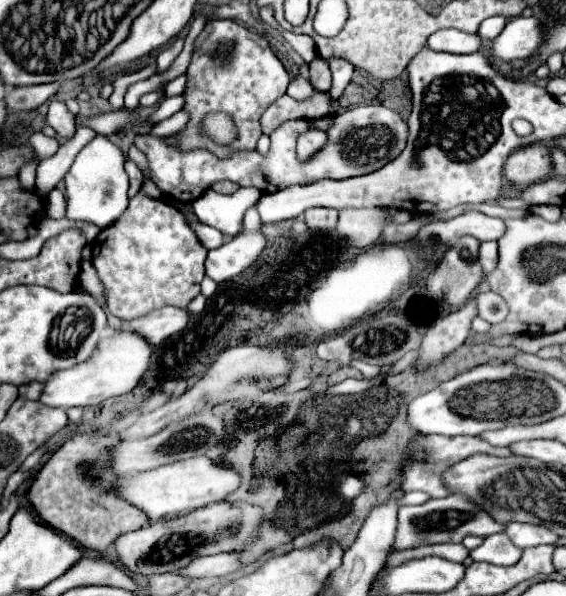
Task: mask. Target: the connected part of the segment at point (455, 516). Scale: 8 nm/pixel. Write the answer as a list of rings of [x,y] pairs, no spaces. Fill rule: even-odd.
[[[449,495],[443,499],[429,499],[423,505],[415,507],[401,507],[399,509],[399,523],[395,533],[395,543],[391,549],[403,551],[413,549],[419,545],[431,545],[431,543],[461,543],[467,535],[479,535],[489,537],[493,533],[501,533],[505,525],[493,521],[483,509],[469,503],[461,495]]]

